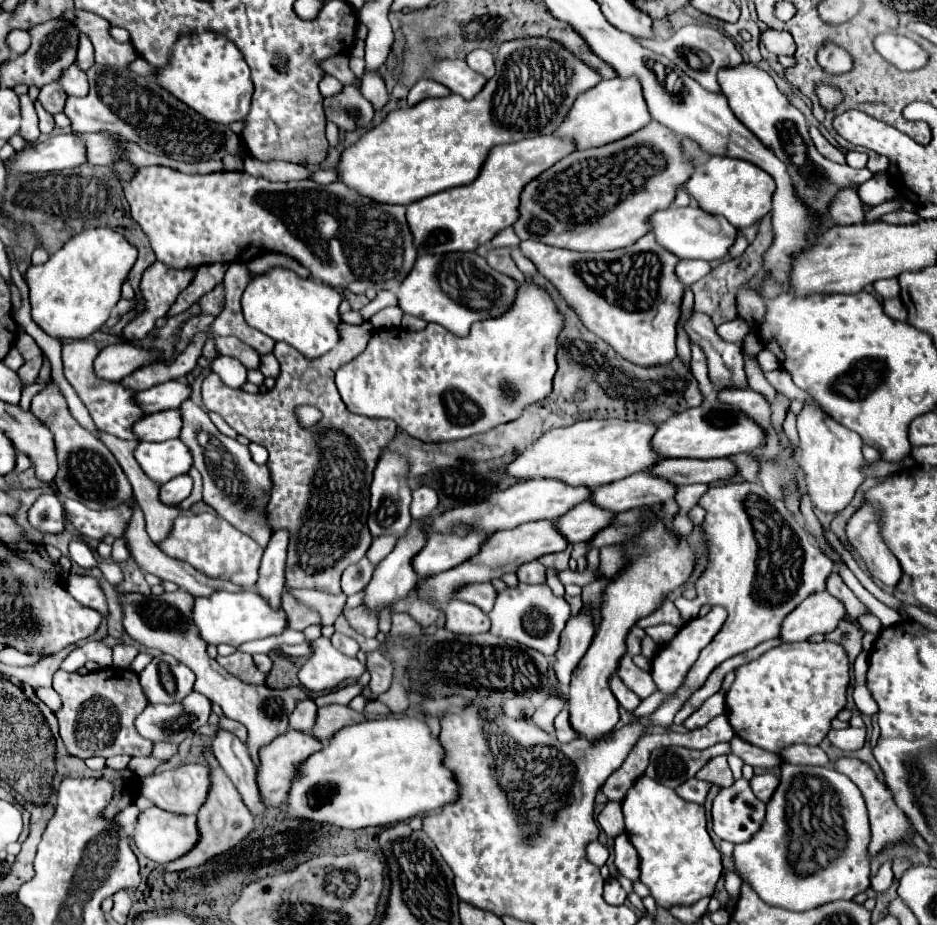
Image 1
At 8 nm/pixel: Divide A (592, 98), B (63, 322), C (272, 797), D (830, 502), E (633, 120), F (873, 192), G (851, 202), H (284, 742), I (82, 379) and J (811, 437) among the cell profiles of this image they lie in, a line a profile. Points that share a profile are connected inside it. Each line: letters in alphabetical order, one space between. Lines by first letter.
A E
B
C H
D J
F
G
I

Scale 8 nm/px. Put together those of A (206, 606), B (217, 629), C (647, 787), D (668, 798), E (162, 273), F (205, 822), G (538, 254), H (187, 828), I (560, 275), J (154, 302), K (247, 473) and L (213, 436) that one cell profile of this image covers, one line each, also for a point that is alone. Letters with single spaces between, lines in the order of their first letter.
A B
C D
E J
F
G I
H
K L

